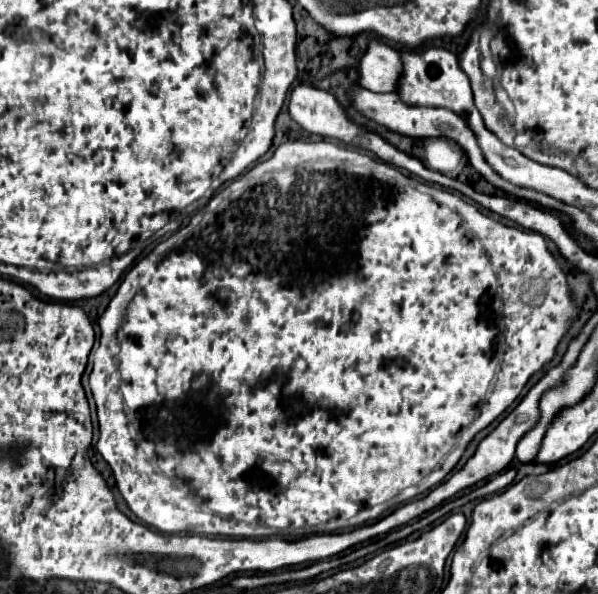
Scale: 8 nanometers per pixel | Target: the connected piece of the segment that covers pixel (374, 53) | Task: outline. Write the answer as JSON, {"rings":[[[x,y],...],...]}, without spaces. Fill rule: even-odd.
{"rings":[[[371,39],[367,51],[357,63],[357,83],[369,91],[391,93],[395,91],[395,81],[399,73],[399,53],[381,39]]]}

